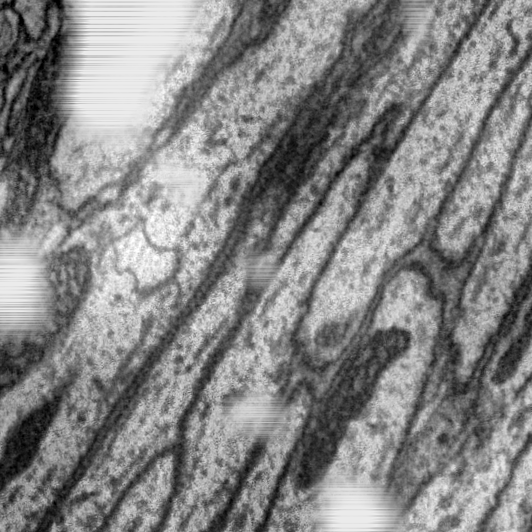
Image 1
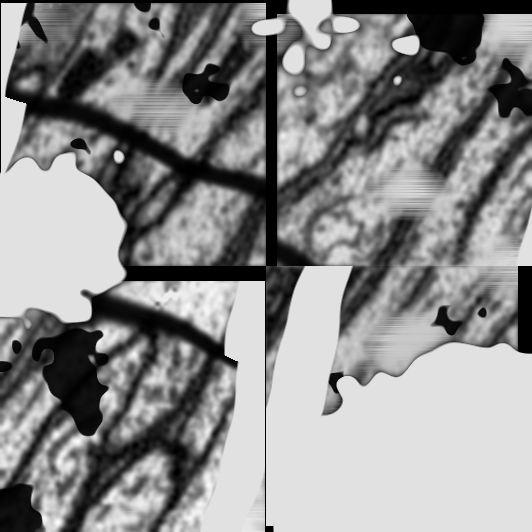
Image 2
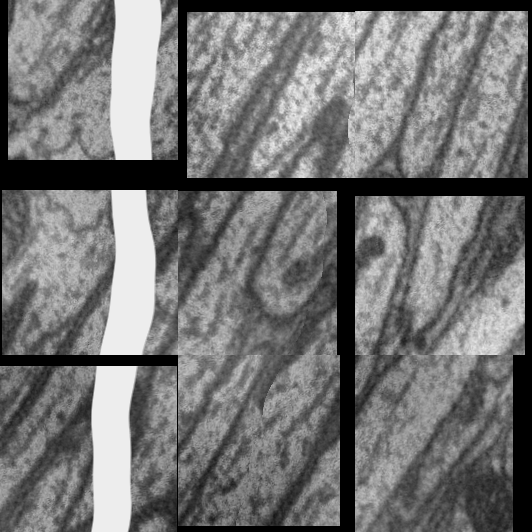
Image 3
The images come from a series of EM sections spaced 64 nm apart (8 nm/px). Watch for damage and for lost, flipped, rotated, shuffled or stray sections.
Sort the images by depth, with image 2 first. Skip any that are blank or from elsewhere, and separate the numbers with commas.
2, 1, 3

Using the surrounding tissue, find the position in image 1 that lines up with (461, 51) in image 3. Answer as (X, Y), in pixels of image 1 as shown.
(498, 156)

